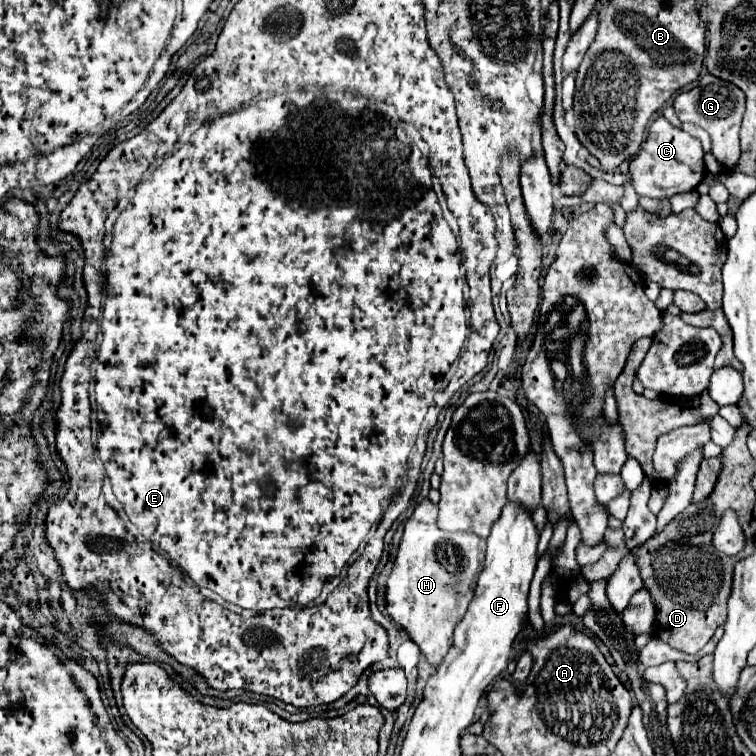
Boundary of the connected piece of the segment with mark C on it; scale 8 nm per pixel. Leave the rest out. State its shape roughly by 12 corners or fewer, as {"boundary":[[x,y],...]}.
{"boundary":[[658,117],[630,161],[646,197],[696,189],[704,177],[698,139]]}

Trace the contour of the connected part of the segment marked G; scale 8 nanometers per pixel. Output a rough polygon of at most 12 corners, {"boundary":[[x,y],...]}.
{"boundary":[[706,73],[674,99],[682,123],[712,137],[712,155],[732,173],[744,93]]}

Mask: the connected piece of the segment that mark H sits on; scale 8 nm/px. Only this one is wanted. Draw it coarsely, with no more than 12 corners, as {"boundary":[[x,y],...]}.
{"boundary":[[420,501],[386,583],[388,615],[434,667],[484,567],[476,533]]}

